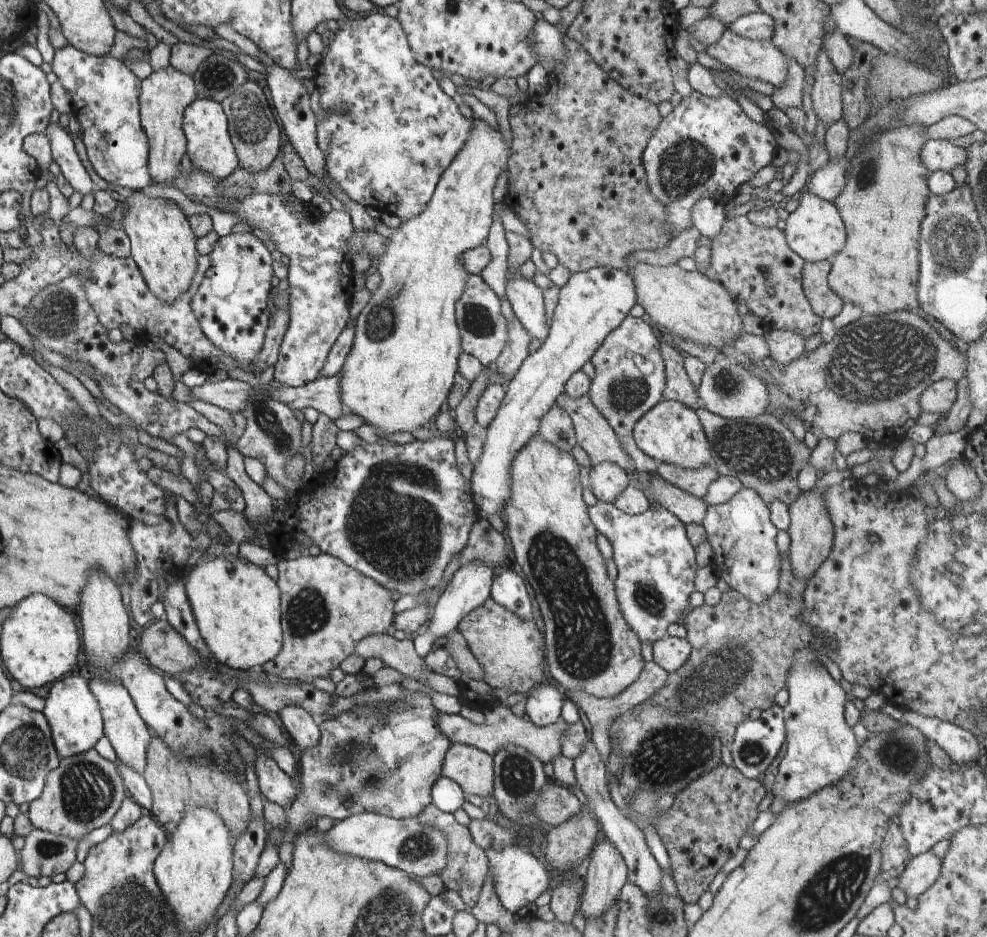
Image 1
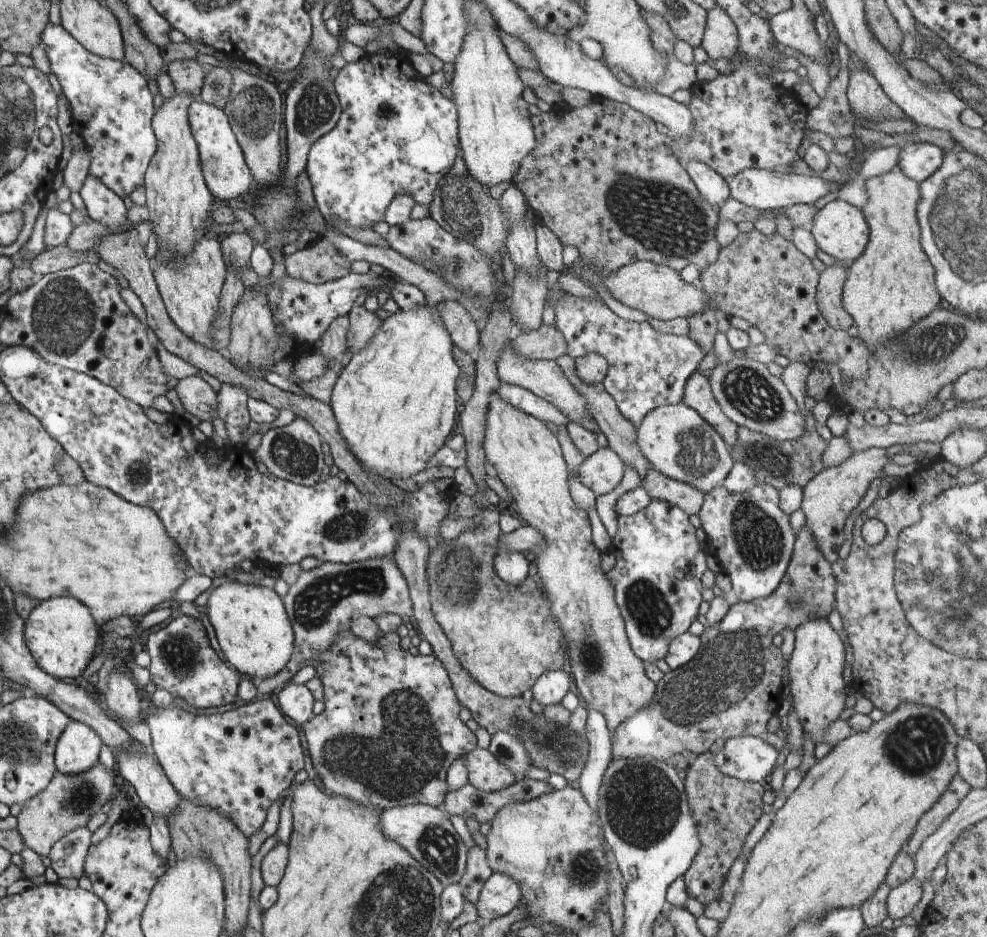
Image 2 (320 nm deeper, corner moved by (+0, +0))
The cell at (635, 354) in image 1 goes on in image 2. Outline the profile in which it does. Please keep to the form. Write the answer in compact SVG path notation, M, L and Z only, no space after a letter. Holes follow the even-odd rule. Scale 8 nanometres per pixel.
M565 294L557 302L554 309L554 325L567 340L566 354L576 359L587 353L598 353L608 361L607 375L604 377L602 384L605 386L606 392L612 395L612 398L616 401L620 412L630 423L635 424L635 428L651 410L664 405L675 405L683 402L686 383L690 376L698 372L699 364L706 355L701 346L695 340L692 340L689 334L659 333L649 322L625 321L603 301L586 300L570 294Z

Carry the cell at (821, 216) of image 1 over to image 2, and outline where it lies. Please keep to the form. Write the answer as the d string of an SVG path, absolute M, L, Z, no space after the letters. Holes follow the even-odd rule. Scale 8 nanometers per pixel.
M836 199L821 208L810 231L820 250L847 263L853 263L866 250L869 241L869 226L863 212L842 199Z

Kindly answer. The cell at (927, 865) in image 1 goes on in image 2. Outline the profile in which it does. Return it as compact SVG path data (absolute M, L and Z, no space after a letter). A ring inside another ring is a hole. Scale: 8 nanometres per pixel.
M908 879L900 886L891 889L887 900L887 916L892 920L910 915L912 909L922 898L922 886L915 879Z

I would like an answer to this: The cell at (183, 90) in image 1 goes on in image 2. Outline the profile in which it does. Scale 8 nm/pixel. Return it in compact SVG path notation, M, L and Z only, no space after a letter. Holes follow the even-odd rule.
M177 92L174 98L161 104L151 122L158 150L152 157L143 185L146 190L145 205L149 208L148 222L156 233L158 254L164 261L183 261L195 250L199 240L207 235L204 220L210 218L213 194L206 188L199 145L191 131L189 112L193 100L192 95Z

